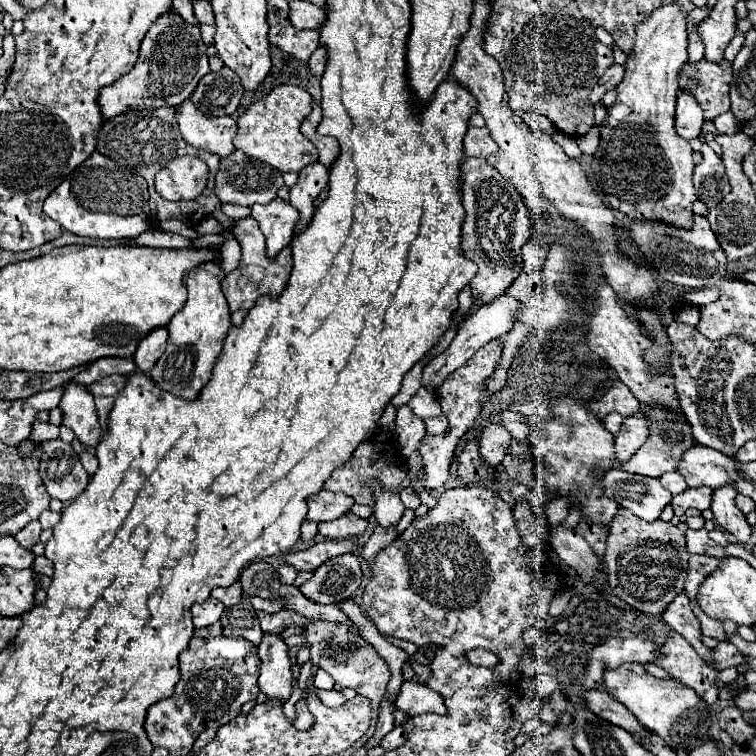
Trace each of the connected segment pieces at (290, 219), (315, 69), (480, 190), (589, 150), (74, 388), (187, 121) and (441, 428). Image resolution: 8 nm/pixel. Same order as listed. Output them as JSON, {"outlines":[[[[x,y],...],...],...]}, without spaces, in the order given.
{"outlines":[[[[273,199],[267,205],[253,205],[251,215],[259,221],[265,239],[267,239],[267,251],[269,255],[275,255],[281,251],[281,247],[289,245],[289,239],[293,237],[293,229],[299,219],[299,211],[289,205],[287,199]]],[[[317,49],[311,55],[311,59],[307,61],[307,67],[309,67],[309,73],[313,73],[313,77],[321,77],[321,73],[325,69],[325,51]]],[[[467,159],[463,163],[461,195],[467,213],[461,231],[463,251],[479,267],[477,275],[471,279],[473,299],[483,295],[483,303],[487,303],[493,297],[499,297],[519,277],[523,267],[521,247],[531,233],[531,217],[521,193],[511,181],[501,177],[501,173],[489,165],[487,159]]],[[[591,129],[589,133],[577,137],[575,141],[577,141],[577,145],[579,145],[579,149],[581,149],[583,153],[593,155],[595,149],[597,149],[597,145],[599,145],[599,129]]],[[[69,383],[59,407],[63,409],[63,425],[69,425],[83,445],[95,447],[103,431],[95,413],[93,395],[85,393],[85,387]]],[[[187,99],[181,103],[181,107],[177,107],[177,121],[179,121],[179,131],[187,145],[215,153],[221,159],[229,157],[235,151],[233,147],[233,139],[237,135],[235,119],[209,117],[201,113],[191,103],[191,99]]],[[[441,413],[439,417],[433,417],[433,419],[425,421],[425,427],[427,427],[427,433],[425,433],[425,435],[431,435],[431,437],[441,435],[441,433],[445,433],[445,431],[449,429],[449,425],[447,425],[447,417]]]]}

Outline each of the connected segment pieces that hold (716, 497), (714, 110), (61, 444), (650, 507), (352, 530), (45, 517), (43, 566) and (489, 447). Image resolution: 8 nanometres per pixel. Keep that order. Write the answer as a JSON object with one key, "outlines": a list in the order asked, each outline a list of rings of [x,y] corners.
{"outlines":[[[[733,483],[723,485],[713,491],[711,509],[715,513],[715,521],[731,535],[737,537],[737,543],[747,543],[751,537],[751,525],[745,519],[745,513],[735,505],[737,489]]],[[[703,59],[697,65],[689,65],[689,63],[683,65],[679,87],[695,93],[697,101],[705,111],[705,119],[713,121],[731,107],[729,101],[731,77],[733,77],[731,63],[727,61],[709,63]]],[[[51,439],[39,443],[41,447],[41,467],[39,475],[47,493],[61,501],[73,501],[79,497],[87,483],[89,475],[79,463],[79,455],[73,451],[71,443],[61,439]]],[[[609,469],[605,473],[605,495],[627,507],[637,517],[645,521],[659,519],[663,507],[671,501],[671,493],[665,493],[665,487],[659,479],[633,475],[621,469]]],[[[345,513],[339,519],[333,521],[325,521],[319,523],[319,533],[327,539],[347,539],[347,537],[357,537],[363,535],[367,529],[367,521],[353,515],[353,513]]],[[[47,509],[45,513],[41,513],[41,517],[39,517],[39,523],[41,523],[43,529],[51,529],[51,527],[55,527],[59,521],[61,521],[61,515],[55,513],[55,511],[51,511],[51,509]]],[[[41,555],[41,557],[35,557],[35,561],[33,561],[33,565],[31,565],[37,573],[41,573],[41,575],[47,575],[47,577],[51,577],[53,575],[53,563],[45,557],[45,555]]],[[[491,423],[489,427],[485,427],[479,439],[479,451],[485,465],[489,465],[491,469],[499,469],[509,443],[511,443],[511,435],[503,425]]]]}

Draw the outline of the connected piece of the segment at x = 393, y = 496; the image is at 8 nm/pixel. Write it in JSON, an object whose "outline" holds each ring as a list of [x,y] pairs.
{"outline":[[[369,485],[377,495],[377,501],[375,501],[375,517],[379,521],[379,525],[383,527],[391,527],[391,525],[397,525],[403,511],[405,511],[405,505],[401,503],[399,499],[399,493],[385,493],[381,489],[381,485]]]}

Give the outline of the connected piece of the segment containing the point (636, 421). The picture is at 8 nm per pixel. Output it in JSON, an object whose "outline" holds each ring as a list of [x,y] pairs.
{"outline":[[[637,411],[623,419],[623,425],[615,435],[615,455],[619,461],[627,461],[649,439],[649,425],[645,411]]]}

